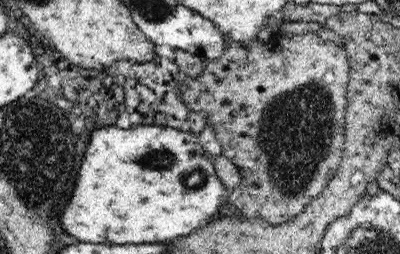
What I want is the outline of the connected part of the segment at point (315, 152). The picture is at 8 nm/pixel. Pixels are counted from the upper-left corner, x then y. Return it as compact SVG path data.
M305 31L301 35L291 35L291 37L278 32L267 41L253 38L252 41L248 42L248 45L239 44L226 34L223 34L223 41L223 53L219 53L219 57L204 59L205 67L203 67L203 73L199 77L191 76L189 79L185 79L177 87L177 92L179 92L179 98L187 104L189 111L205 111L207 113L207 125L213 127L213 130L215 130L215 136L217 136L217 139L221 143L222 154L239 167L241 182L237 187L230 190L231 194L228 197L229 204L233 203L247 217L259 217L266 220L268 224L275 226L281 225L299 216L306 209L306 206L314 200L314 197L317 197L322 192L322 189L330 183L330 179L335 175L342 160L345 141L344 127L347 109L347 92L350 80L350 65L348 63L346 49L343 44L334 44L329 40L325 41L319 38L316 32L313 31Z

